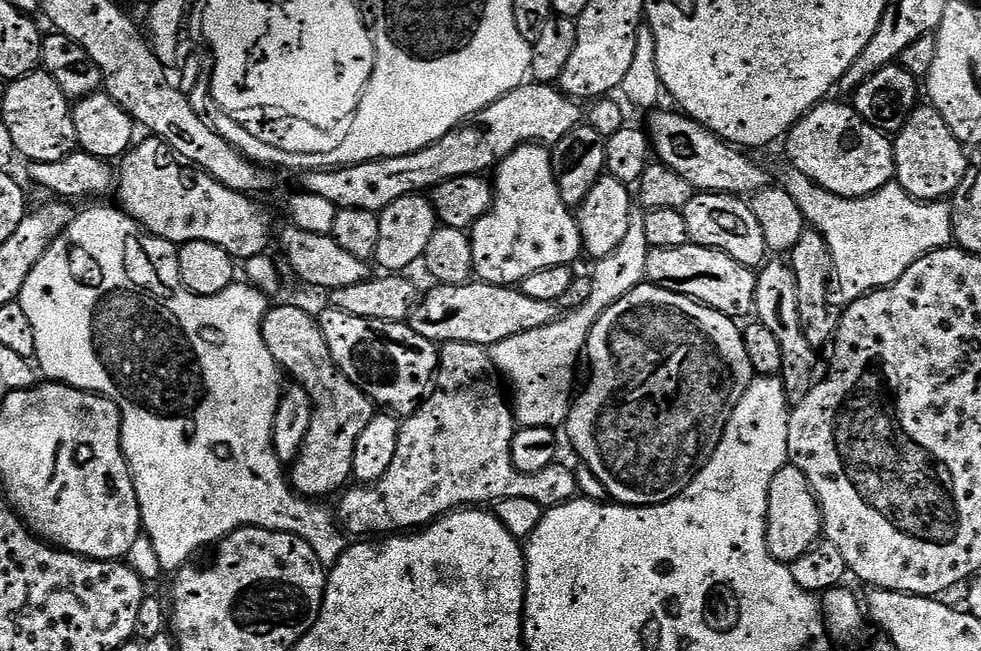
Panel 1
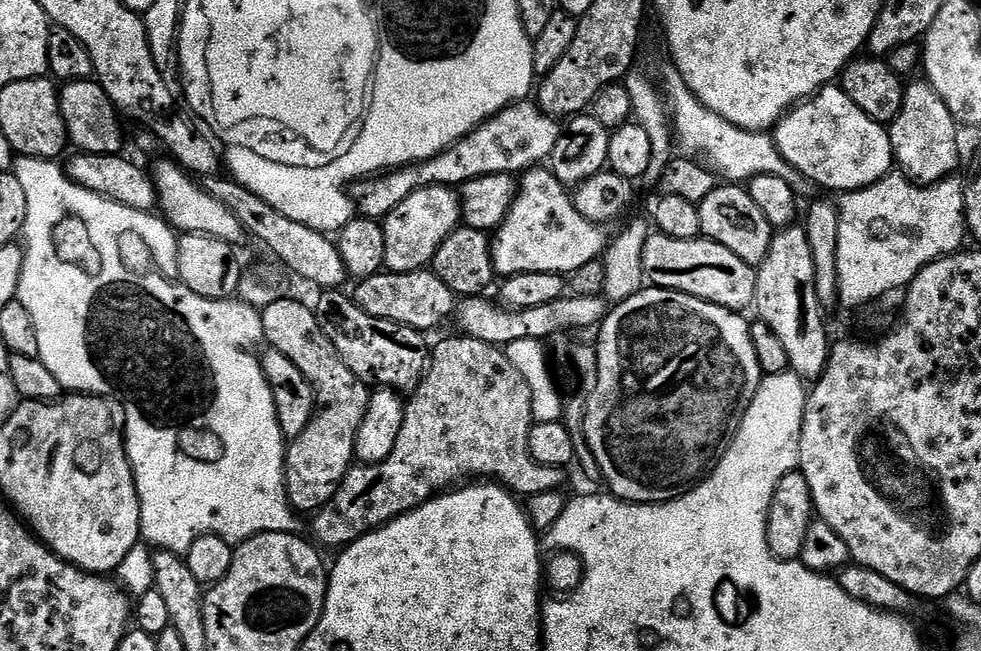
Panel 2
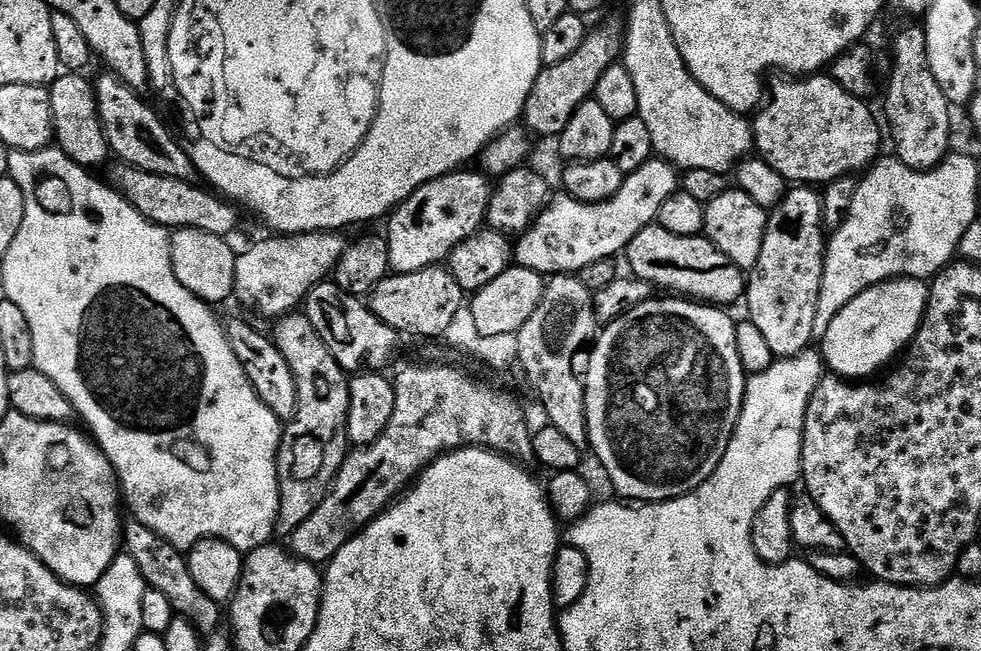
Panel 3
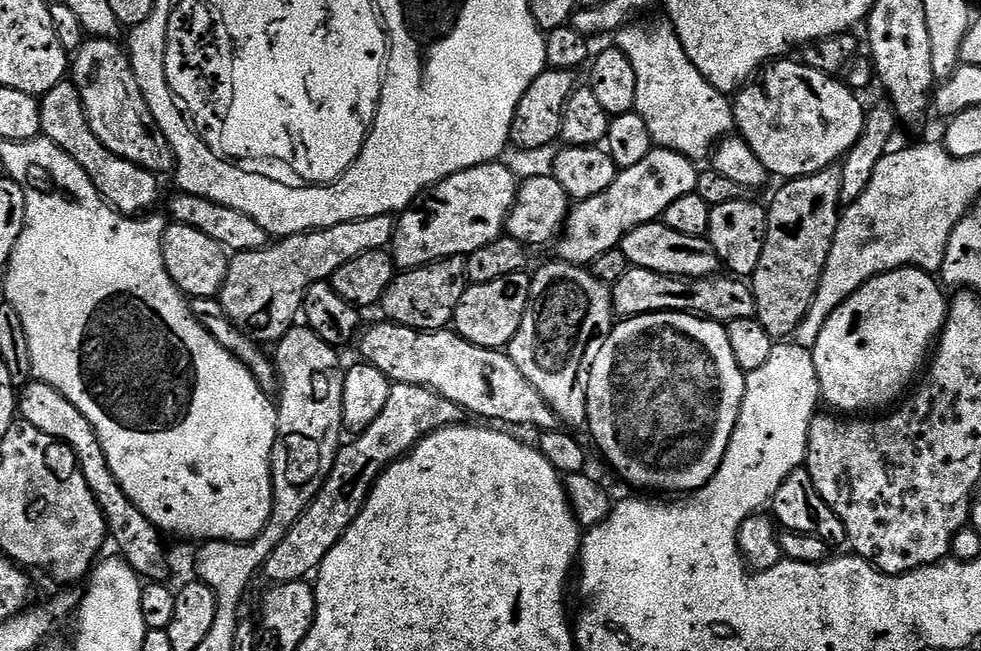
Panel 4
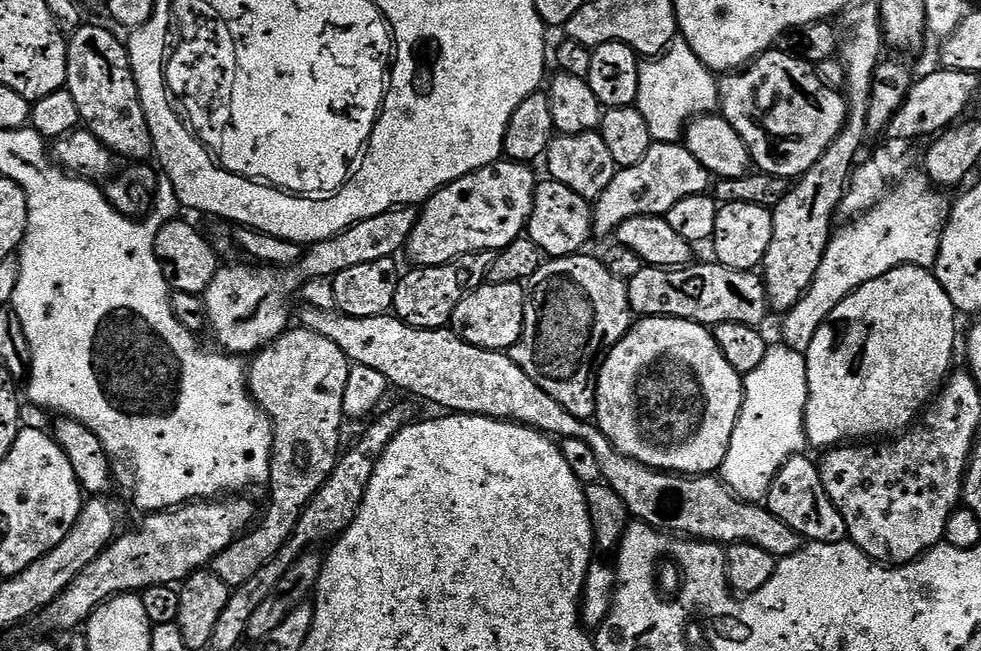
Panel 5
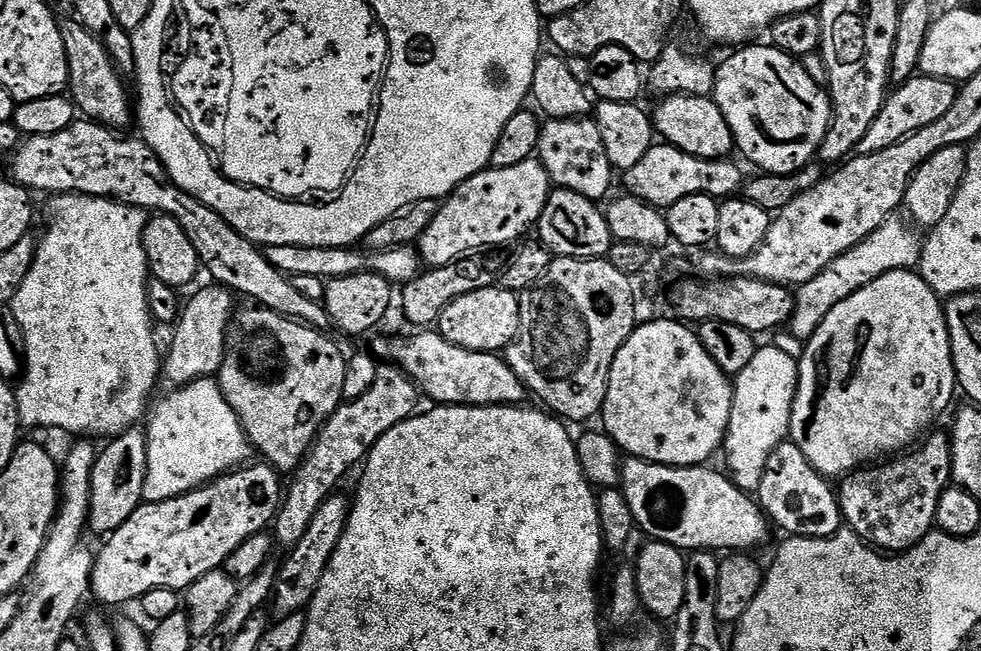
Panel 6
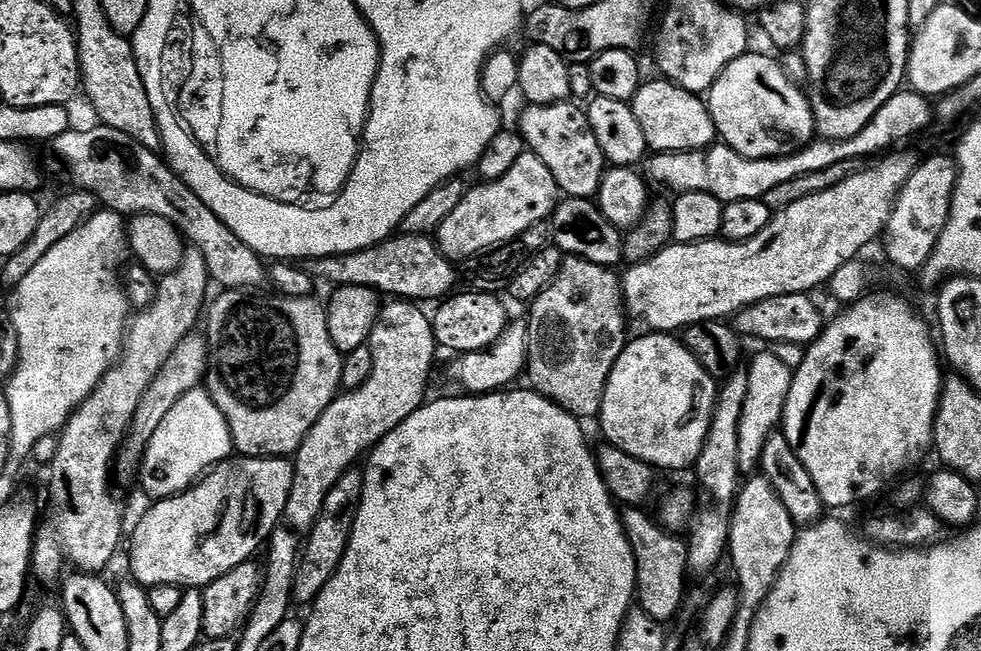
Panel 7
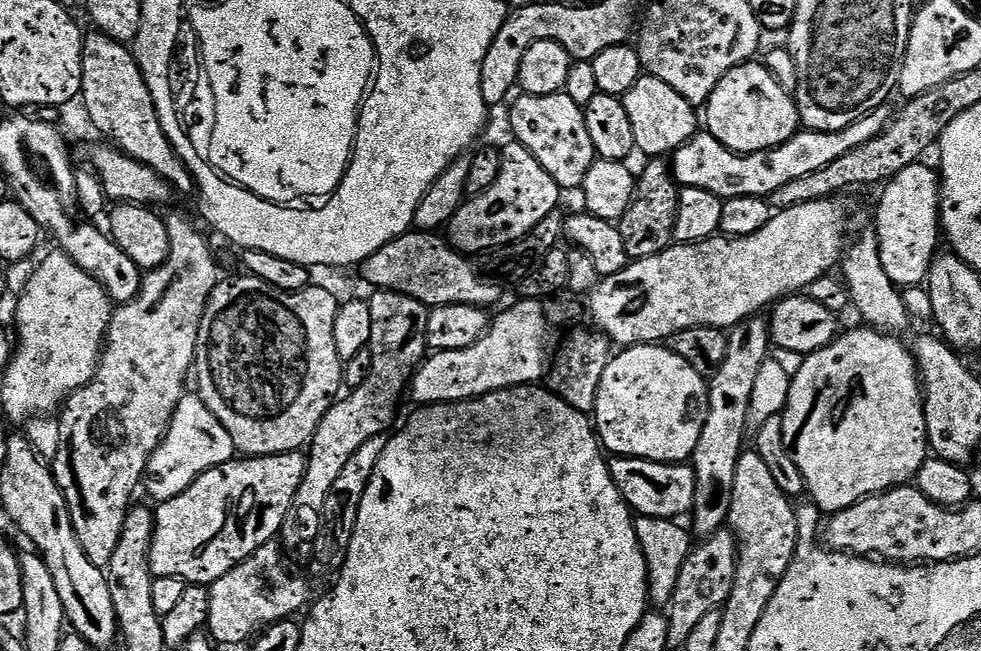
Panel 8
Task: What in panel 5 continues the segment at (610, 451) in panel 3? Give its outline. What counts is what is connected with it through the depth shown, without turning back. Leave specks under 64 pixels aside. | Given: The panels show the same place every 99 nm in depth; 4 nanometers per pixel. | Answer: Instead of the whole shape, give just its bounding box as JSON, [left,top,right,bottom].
[594,316,744,476]

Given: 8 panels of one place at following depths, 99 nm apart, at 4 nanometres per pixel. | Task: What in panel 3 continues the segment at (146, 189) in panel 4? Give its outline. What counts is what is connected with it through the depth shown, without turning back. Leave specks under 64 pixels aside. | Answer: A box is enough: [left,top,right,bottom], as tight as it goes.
[48,74,110,169]

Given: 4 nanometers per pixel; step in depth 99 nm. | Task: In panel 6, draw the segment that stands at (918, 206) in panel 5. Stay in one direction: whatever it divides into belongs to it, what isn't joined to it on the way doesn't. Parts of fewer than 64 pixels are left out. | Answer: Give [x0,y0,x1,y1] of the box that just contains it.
[786,218,922,342]

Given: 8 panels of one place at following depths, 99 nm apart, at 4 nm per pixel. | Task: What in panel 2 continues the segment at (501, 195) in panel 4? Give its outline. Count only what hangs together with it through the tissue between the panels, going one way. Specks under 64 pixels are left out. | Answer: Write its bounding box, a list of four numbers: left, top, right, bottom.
[383,188,461,272]

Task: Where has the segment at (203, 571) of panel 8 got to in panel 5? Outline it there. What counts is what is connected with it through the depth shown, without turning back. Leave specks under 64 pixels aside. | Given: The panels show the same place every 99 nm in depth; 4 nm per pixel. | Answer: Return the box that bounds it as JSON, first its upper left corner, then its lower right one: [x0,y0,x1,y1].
[42,498,258,633]

